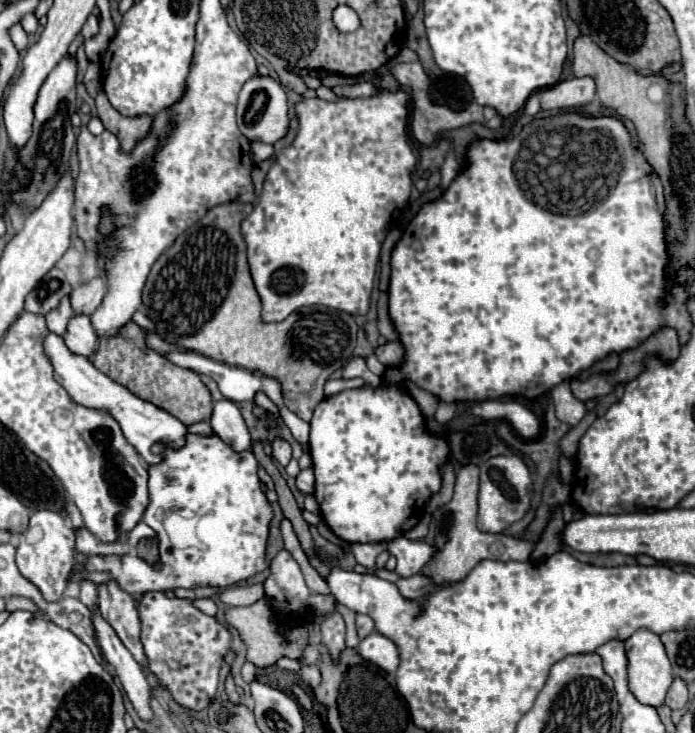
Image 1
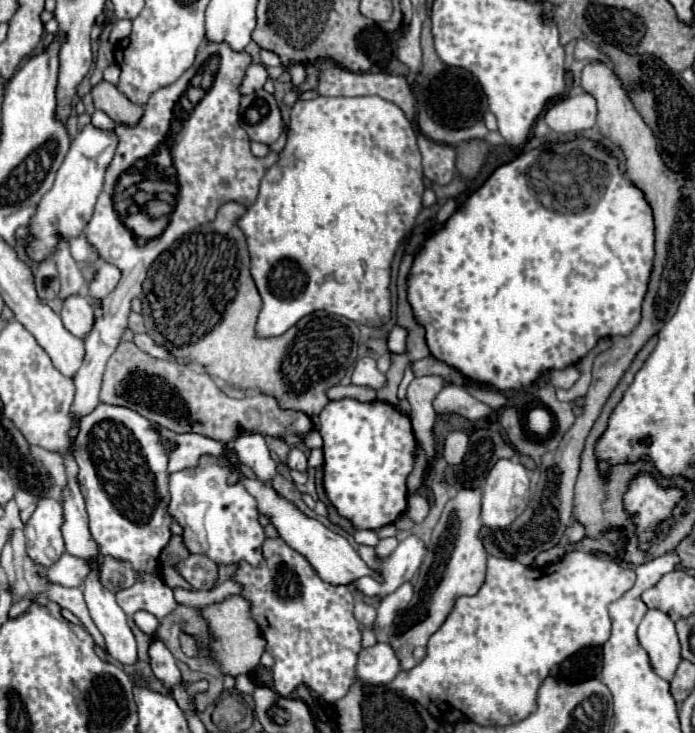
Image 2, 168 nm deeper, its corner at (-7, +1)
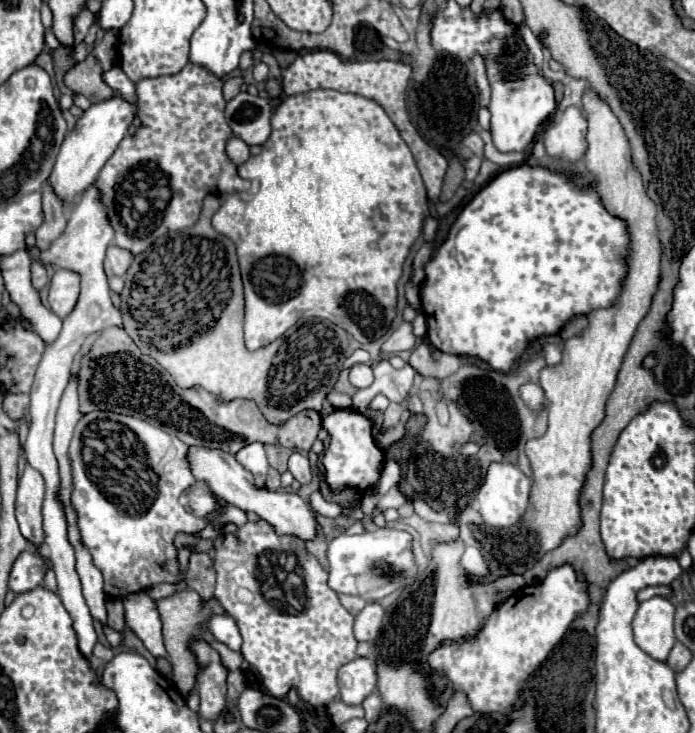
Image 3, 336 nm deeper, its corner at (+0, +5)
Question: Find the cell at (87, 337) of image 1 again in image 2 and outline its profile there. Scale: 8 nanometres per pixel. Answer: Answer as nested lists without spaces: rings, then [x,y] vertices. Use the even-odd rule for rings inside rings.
[[[72,294],[64,298],[62,304],[62,322],[66,330],[70,330],[78,338],[86,338],[94,324],[94,310],[90,308],[90,300],[82,294]]]

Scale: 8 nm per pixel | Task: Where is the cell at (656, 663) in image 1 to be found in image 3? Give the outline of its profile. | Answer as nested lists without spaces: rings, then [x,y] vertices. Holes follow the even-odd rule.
[[[653,596],[639,604],[639,610],[633,618],[635,642],[651,658],[665,662],[673,644],[673,614],[675,606],[661,596]]]

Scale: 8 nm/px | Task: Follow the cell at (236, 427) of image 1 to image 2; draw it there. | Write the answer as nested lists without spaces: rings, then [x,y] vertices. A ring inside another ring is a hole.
[[[242,432],[242,436],[238,436],[238,440],[232,442],[240,462],[244,466],[248,466],[258,480],[268,482],[276,476],[276,460],[272,460],[270,450],[264,442],[264,436],[258,434],[246,434]]]

